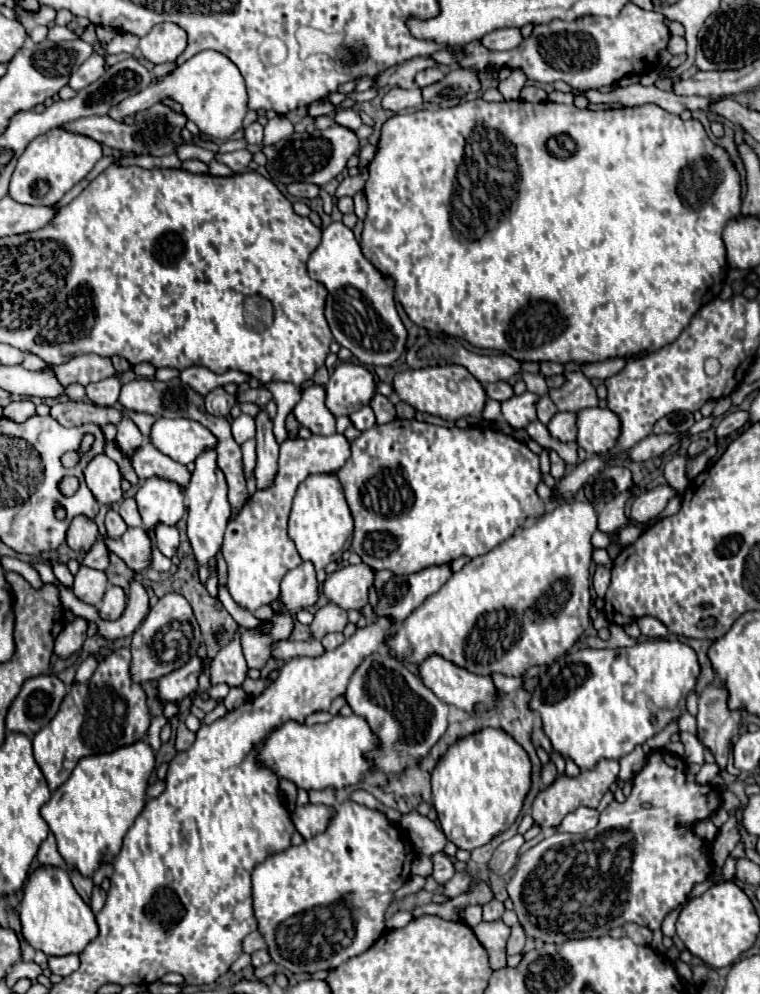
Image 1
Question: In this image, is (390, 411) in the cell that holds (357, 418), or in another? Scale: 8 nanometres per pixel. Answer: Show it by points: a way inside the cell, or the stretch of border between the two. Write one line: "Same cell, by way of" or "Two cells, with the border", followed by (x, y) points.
Two cells, with the border (370, 405), (372, 407), (372, 410), (374, 411), (377, 425)

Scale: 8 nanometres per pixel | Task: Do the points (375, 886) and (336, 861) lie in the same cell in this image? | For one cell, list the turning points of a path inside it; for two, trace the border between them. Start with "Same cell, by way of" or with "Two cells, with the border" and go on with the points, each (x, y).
Same cell, by way of (356, 877)

